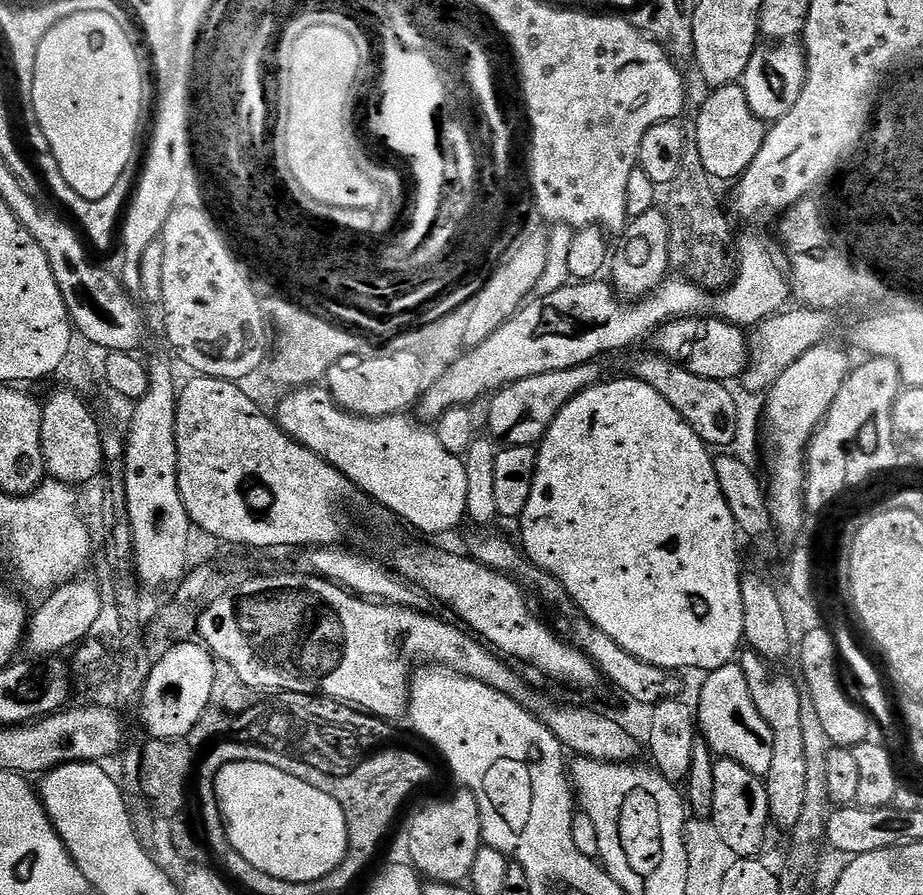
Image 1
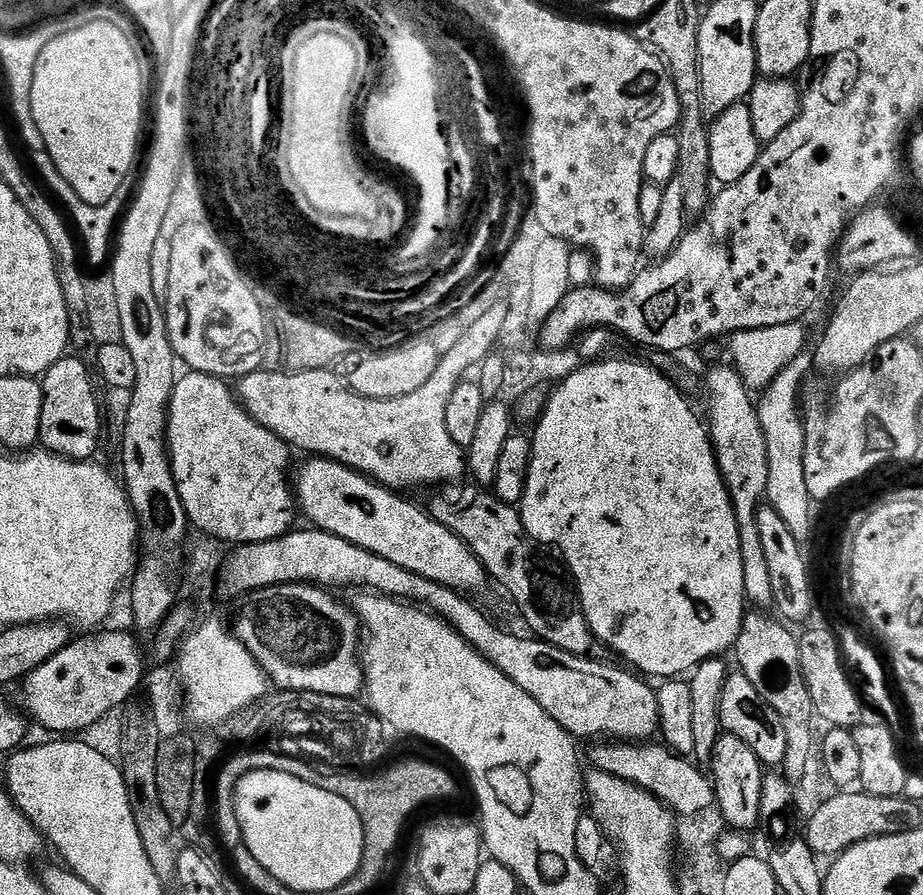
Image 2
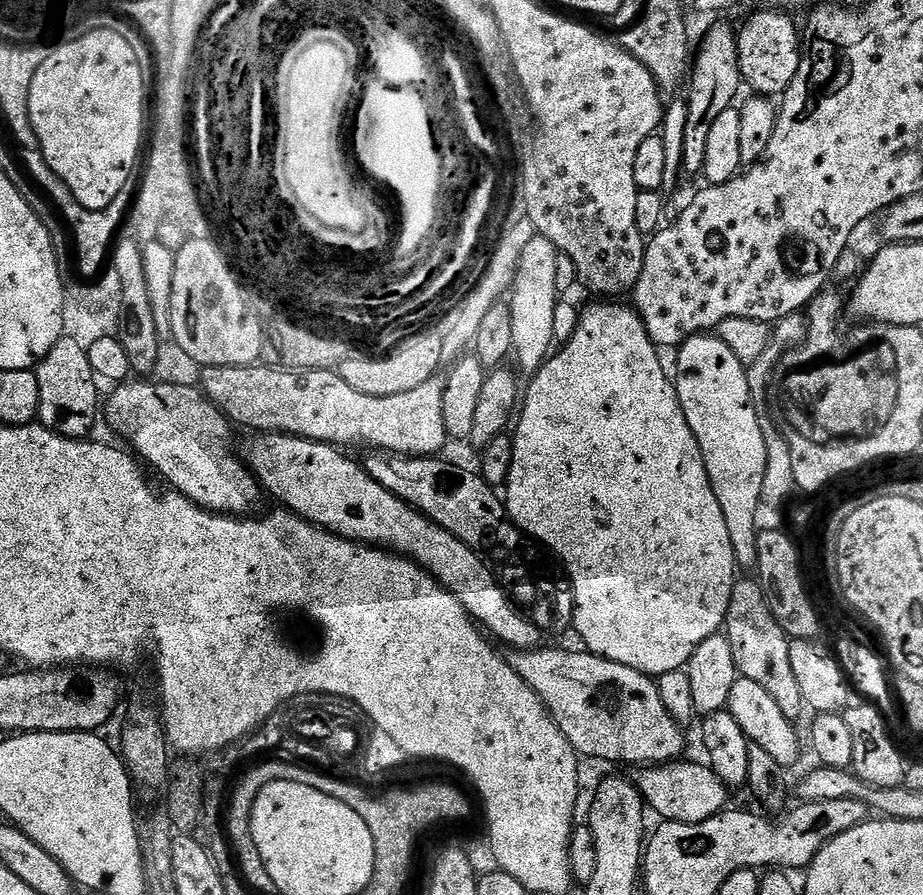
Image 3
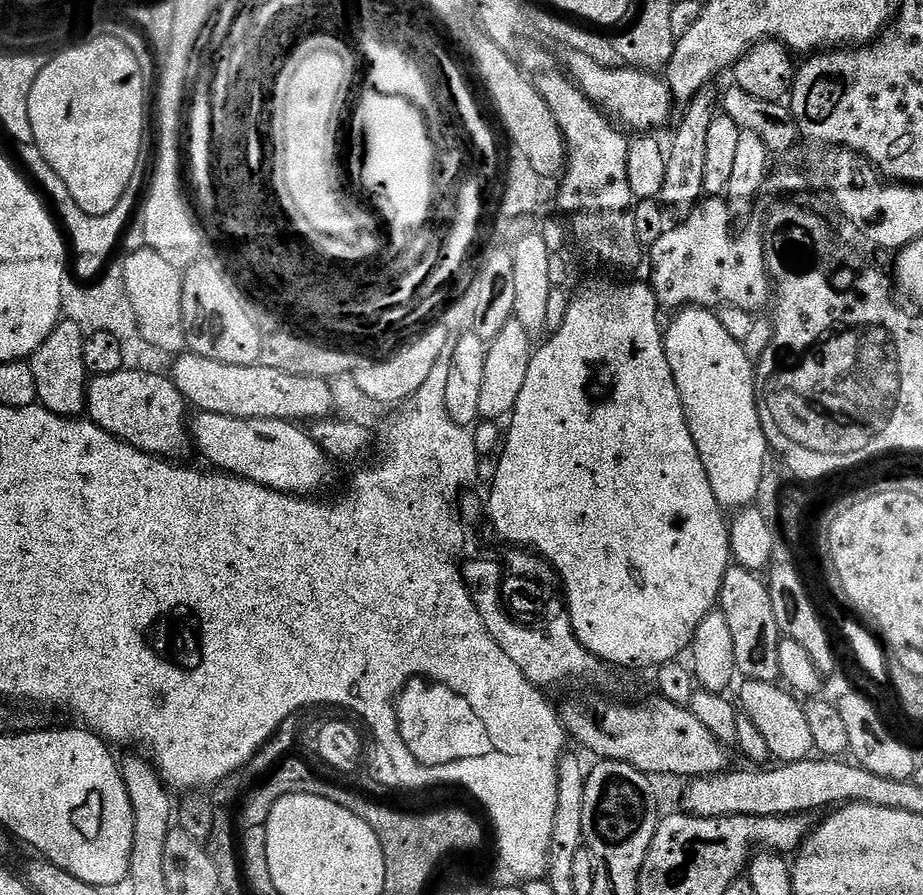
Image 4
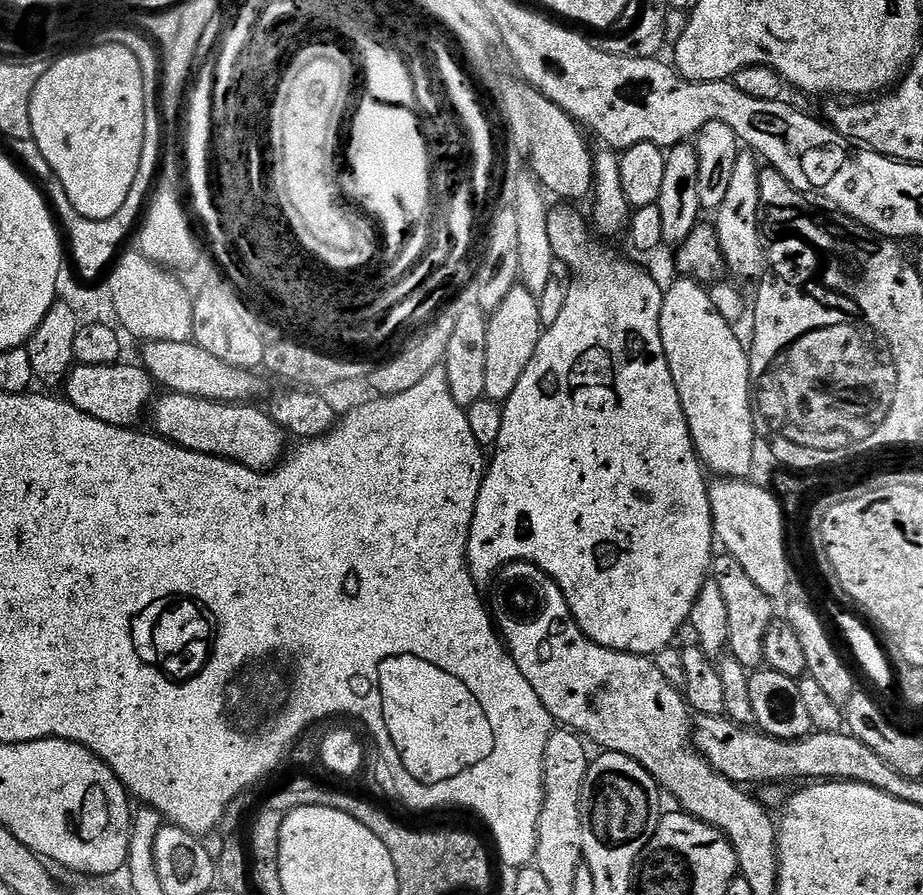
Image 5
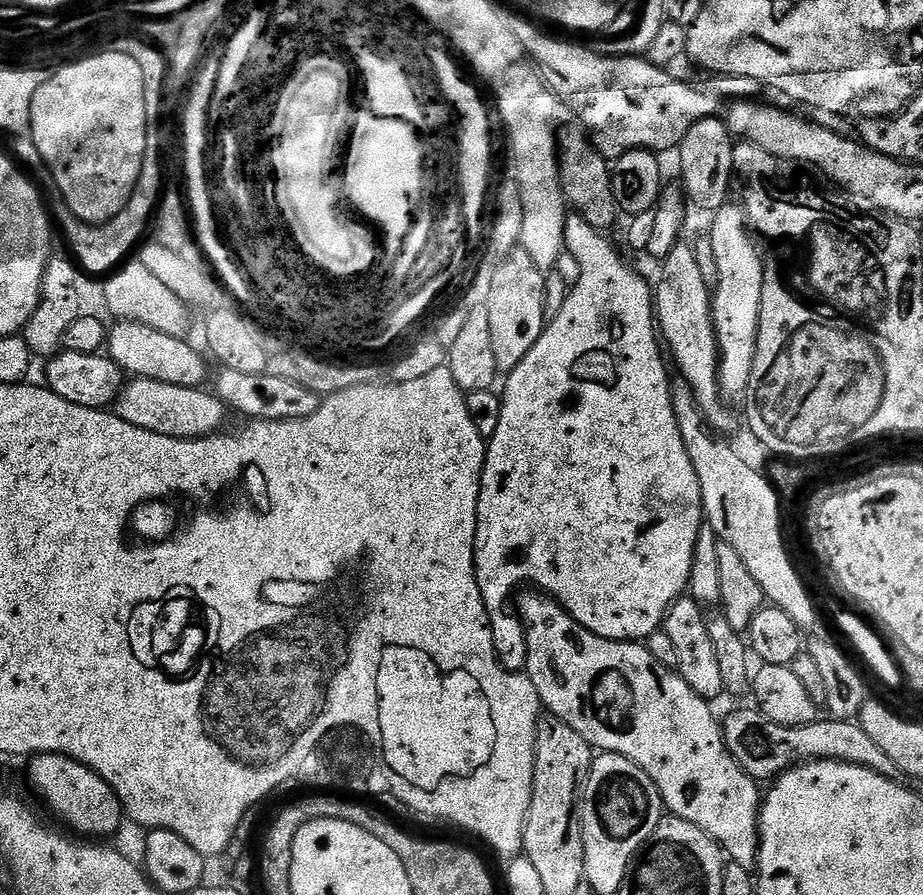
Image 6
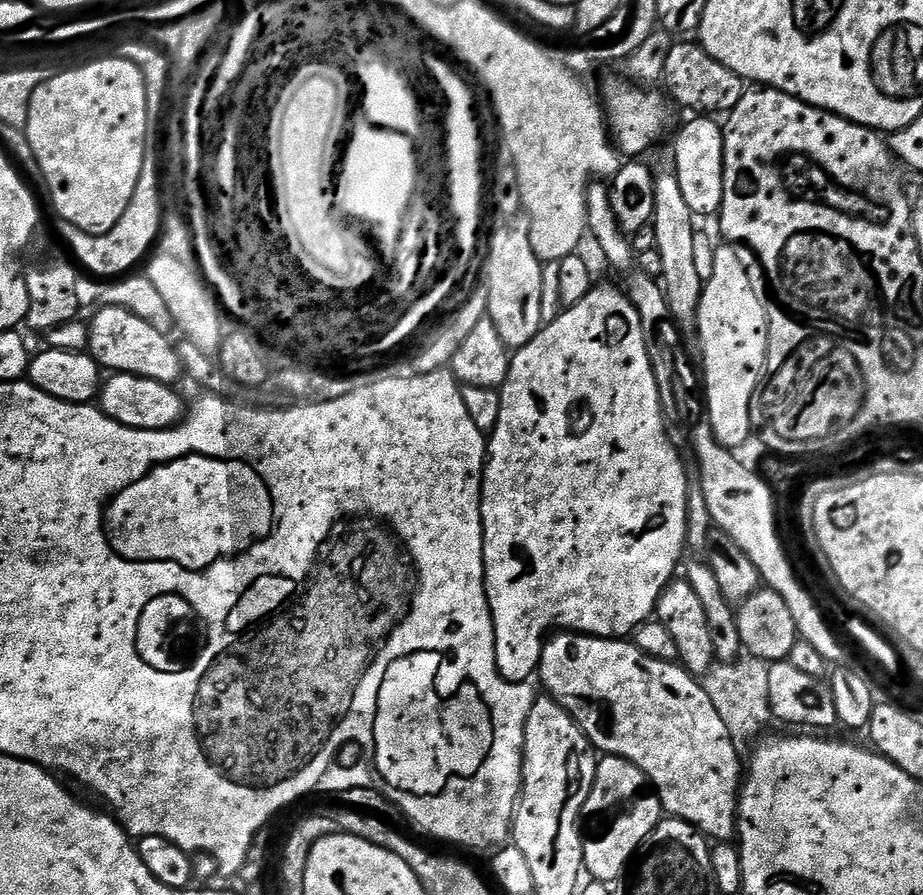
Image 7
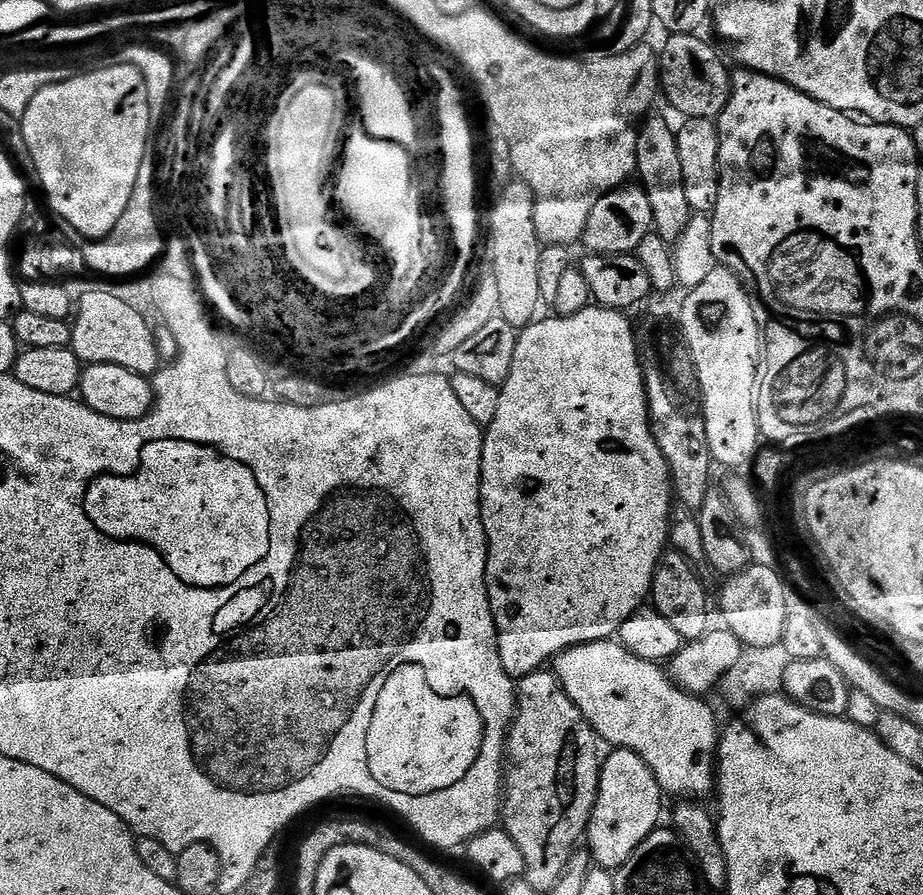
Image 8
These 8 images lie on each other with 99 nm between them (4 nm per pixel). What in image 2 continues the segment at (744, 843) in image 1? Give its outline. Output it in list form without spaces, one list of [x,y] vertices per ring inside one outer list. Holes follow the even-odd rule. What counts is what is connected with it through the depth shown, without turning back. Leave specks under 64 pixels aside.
[[[720,734],[714,742],[710,761],[710,779],[714,785],[714,804],[719,809],[725,825],[732,830],[755,829],[760,823],[759,806],[762,803],[765,765],[740,738]]]

